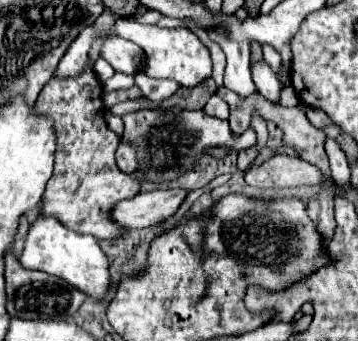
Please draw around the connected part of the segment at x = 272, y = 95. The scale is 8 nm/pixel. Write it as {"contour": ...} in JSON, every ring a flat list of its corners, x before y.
{"contour":[[259,62,253,66,253,82,255,82,255,88,259,94,263,94,267,100,273,100,273,102,279,102,279,92,281,92,281,84,275,76,275,72,265,64,265,62]]}

